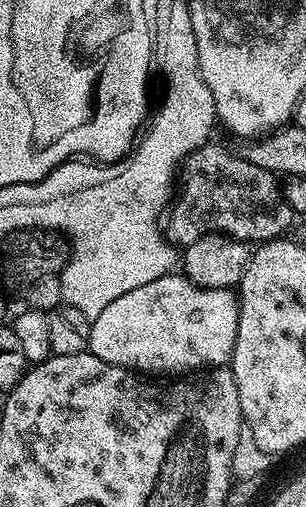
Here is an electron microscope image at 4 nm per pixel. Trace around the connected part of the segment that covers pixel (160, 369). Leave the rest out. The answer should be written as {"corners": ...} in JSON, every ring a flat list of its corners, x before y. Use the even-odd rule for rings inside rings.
{"corners":[[172,271,161,279,153,279,153,283,145,283,145,287,137,287,137,291,129,291,129,295,121,295,121,299,113,299,113,303,92,320,89,351,105,359,105,363,120,365,140,375,187,375,230,362,238,322,239,298,231,289,203,289,182,272]]}

